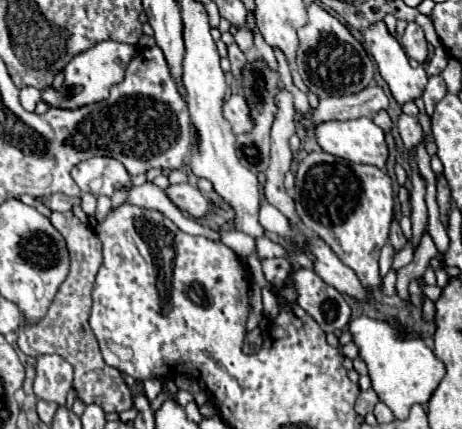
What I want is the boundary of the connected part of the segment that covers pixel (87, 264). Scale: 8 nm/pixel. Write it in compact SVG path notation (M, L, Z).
M52 212L50 216L52 226L64 236L68 244L70 254L70 272L66 280L60 284L48 312L44 318L40 318L34 324L28 324L22 320L18 334L18 348L32 358L38 358L42 354L58 354L74 368L74 390L76 398L82 400L86 406L96 404L104 412L124 412L132 408L132 392L122 380L122 372L108 366L100 354L96 336L92 334L92 328L88 324L88 314L92 306L92 284L96 278L96 272L102 264L102 242L98 240L96 232L84 222L80 222L72 212Z

